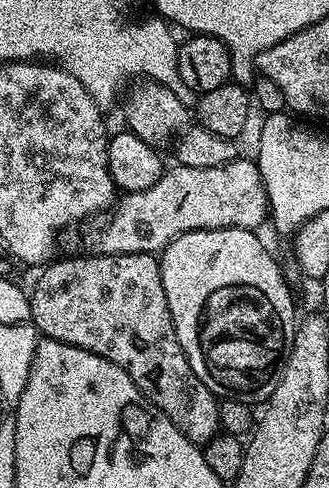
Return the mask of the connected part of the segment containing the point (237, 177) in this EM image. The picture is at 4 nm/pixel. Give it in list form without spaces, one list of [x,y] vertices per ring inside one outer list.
[[[238,157],[227,165],[195,169],[173,165],[151,185],[151,189],[130,191],[116,200],[106,223],[85,239],[84,250],[98,255],[160,253],[184,231],[210,231],[224,227],[257,229],[269,215],[269,198],[256,162]]]

